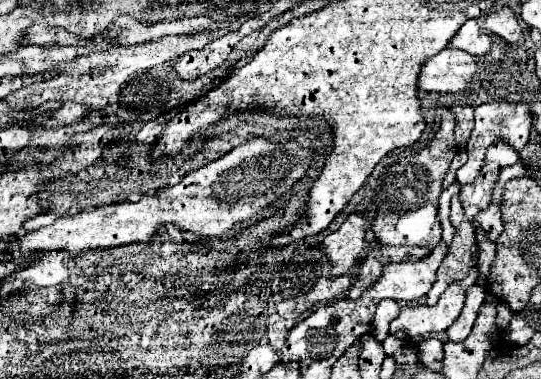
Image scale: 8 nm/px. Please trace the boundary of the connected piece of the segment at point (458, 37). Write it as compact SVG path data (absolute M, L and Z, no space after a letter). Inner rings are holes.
M469 19L451 37L451 41L449 41L447 47L467 51L469 55L485 55L491 49L491 39L481 29L481 25L477 23L477 19Z

